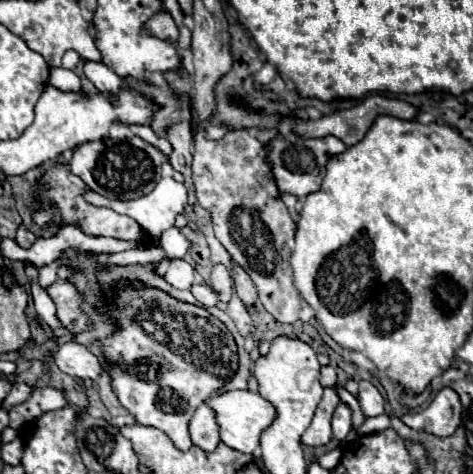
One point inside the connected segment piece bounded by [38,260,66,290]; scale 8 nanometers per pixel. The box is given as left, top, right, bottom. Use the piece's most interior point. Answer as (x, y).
(45, 272)

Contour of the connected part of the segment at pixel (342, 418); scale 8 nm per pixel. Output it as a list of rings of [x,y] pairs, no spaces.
[[[338,404],[332,418],[332,434],[336,440],[344,440],[352,428],[352,414],[346,404]]]

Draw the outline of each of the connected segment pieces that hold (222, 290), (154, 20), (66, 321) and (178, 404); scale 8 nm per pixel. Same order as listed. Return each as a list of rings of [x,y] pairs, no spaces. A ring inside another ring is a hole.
[[[216,264],[210,274],[210,286],[216,290],[218,298],[222,302],[228,302],[232,298],[232,276],[230,270],[222,264]]]
[[[164,10],[156,12],[146,24],[144,24],[144,30],[160,40],[166,40],[166,42],[174,42],[178,40],[178,26],[174,24],[172,16]]]
[[[54,282],[48,288],[48,296],[54,300],[56,310],[58,310],[58,318],[68,332],[76,334],[76,332],[82,332],[82,330],[90,328],[88,318],[78,308],[80,306],[80,294],[72,284]]]
[[[124,280],[116,284],[112,292],[106,292],[106,316],[114,322],[116,330],[110,336],[110,344],[102,346],[104,358],[108,362],[108,374],[112,378],[112,390],[120,404],[136,418],[138,424],[154,426],[162,430],[178,450],[186,452],[192,446],[188,434],[188,422],[198,404],[206,402],[210,394],[218,392],[226,380],[238,368],[236,342],[228,328],[214,318],[204,306],[186,304],[172,298],[168,292],[144,286],[142,282]]]

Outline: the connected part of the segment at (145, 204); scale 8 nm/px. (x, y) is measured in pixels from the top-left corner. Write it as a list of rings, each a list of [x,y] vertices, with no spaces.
[[[162,178],[162,180],[158,182],[158,186],[156,186],[150,194],[146,194],[146,196],[138,198],[138,200],[126,200],[126,202],[122,202],[122,200],[112,200],[112,202],[110,202],[108,198],[104,198],[104,196],[100,196],[100,194],[94,194],[92,190],[86,190],[86,192],[84,192],[84,198],[86,198],[86,202],[92,204],[92,206],[108,206],[108,208],[116,210],[118,214],[126,214],[126,216],[134,218],[134,220],[142,226],[142,230],[144,230],[146,234],[150,234],[150,236],[160,236],[164,230],[172,228],[176,216],[182,214],[184,206],[186,206],[188,202],[187,189],[184,188],[184,184],[176,182],[174,178]]]

